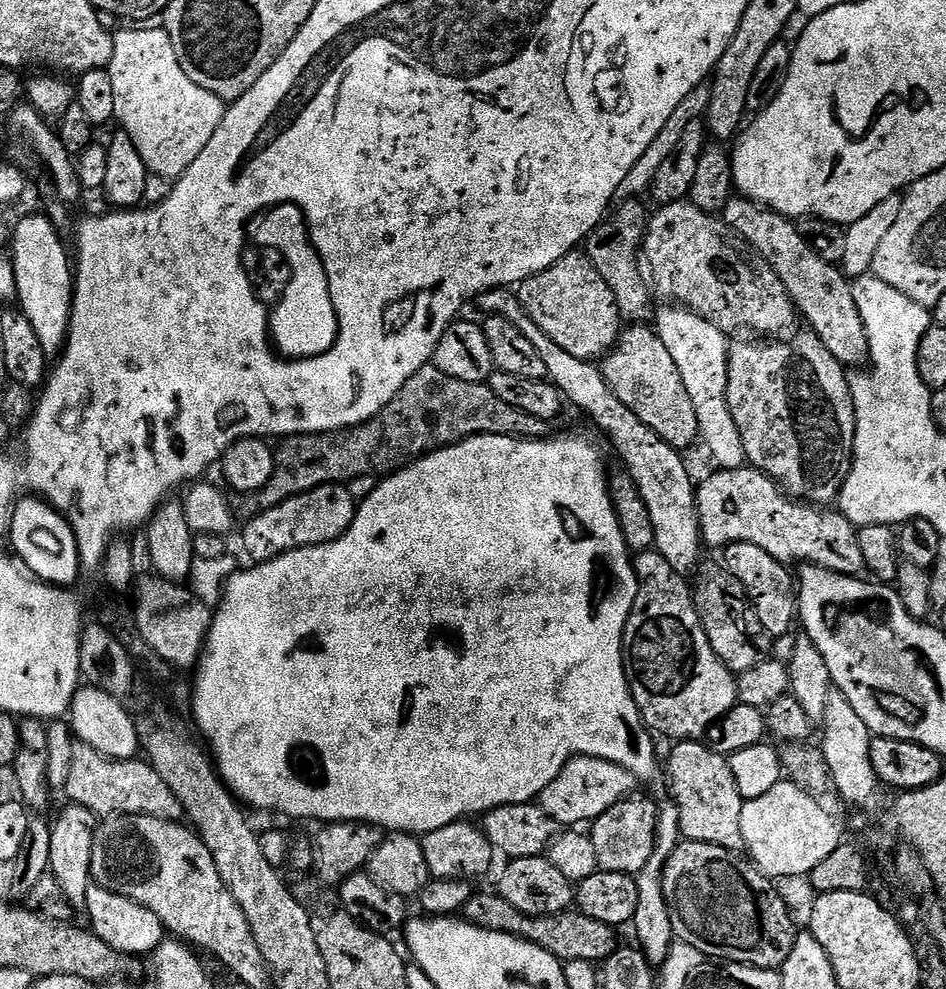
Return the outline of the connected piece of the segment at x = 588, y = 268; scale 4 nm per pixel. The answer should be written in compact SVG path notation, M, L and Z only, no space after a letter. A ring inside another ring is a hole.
M583 251L567 252L562 258L558 258L558 262L554 262L554 266L534 274L519 285L518 295L524 313L534 322L534 326L538 326L538 330L542 330L542 334L546 334L550 342L558 342L558 346L562 346L562 350L566 350L566 354L574 358L589 362L599 361L611 352L620 339L622 317L614 302L614 294Z

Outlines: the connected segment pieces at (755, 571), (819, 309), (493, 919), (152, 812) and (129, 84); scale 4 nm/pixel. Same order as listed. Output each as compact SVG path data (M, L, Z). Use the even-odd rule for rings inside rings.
M750 542L730 544L723 549L723 567L740 583L744 595L748 597L751 615L762 622L762 630L770 638L786 635L793 631L792 623L798 620L798 584L790 573L789 565L778 562L766 554L766 550Z
M732 198L722 211L722 219L772 267L774 274L778 274L797 313L808 323L805 325L819 338L822 346L826 346L845 369L859 369L865 363L868 343L862 318L854 306L849 277L837 265L818 258L789 217L780 216L753 200Z
M477 891L466 902L462 909L463 919L470 924L476 924L480 928L489 928L491 932L505 932L511 936L517 936L523 940L534 942L542 946L554 958L562 962L565 960L581 960L599 965L601 962L610 958L618 947L616 935L617 929L612 928L606 922L598 922L595 918L586 918L579 910L569 910L559 912L553 916L534 916L530 917L522 914L522 910L514 910L506 898L502 898L495 891L480 892Z
M79 742L72 745L70 778L66 778L66 786L63 791L69 796L67 799L71 803L78 806L86 806L86 810L90 810L97 818L107 818L110 816L153 816L163 820L179 821L182 816L178 798L172 793L170 786L166 786L166 782L162 782L162 778L152 769L152 765L148 763L147 759L111 760L102 754L98 754L98 750L94 750L94 746L86 746Z
M121 27L113 35L112 57L106 70L114 86L115 123L128 135L130 142L138 146L138 154L142 154L142 162L151 175L173 182L179 180L183 172L190 170L194 158L206 150L210 138L214 138L214 130L218 130L226 111L225 101L210 94L210 90L202 90L198 82L186 75L182 62L178 62L178 54L174 54L174 42L170 42L170 34L163 28L126 30Z

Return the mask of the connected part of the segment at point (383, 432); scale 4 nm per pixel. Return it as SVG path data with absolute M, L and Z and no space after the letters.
M426 366L422 370L418 370L410 378L410 382L406 382L406 386L402 386L402 390L398 390L398 394L386 406L382 406L382 410L378 410L378 414L374 414L374 418L370 418L361 424L355 424L352 428L339 428L336 432L311 432L310 434L302 434L301 436L289 436L279 441L278 447L275 449L276 457L274 458L274 474L270 474L270 482L266 482L266 486L262 486L262 490L257 492L246 492L235 497L234 512L237 517L251 518L262 514L266 510L270 510L274 506L278 506L282 502L286 502L290 498L294 498L303 492L314 490L323 484L344 484L347 481L358 478L359 476L376 476L377 474L391 474L406 468L410 464L415 464L422 456L427 456L429 452L436 452L440 448L449 448L452 444L461 444L464 440L469 440L472 436L515 436L521 440L539 440L549 435L549 421L539 420L530 414L522 414L518 410L514 410L514 406L502 402L502 398L498 398L492 390L488 388L487 383L475 384L474 382L462 382L458 378L450 378L446 374L442 374L442 370L438 370L434 366Z

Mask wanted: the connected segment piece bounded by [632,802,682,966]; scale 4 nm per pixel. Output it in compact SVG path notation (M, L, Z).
M665 802L663 805L661 803L656 821L654 852L650 854L650 860L646 862L644 869L635 875L638 886L638 910L634 910L634 918L632 919L634 929L636 928L637 934L640 935L638 947L648 957L648 963L653 966L663 965L674 943L670 910L666 906L666 894L664 893L664 867L670 854L674 854L674 850L681 842L680 819L675 804Z

